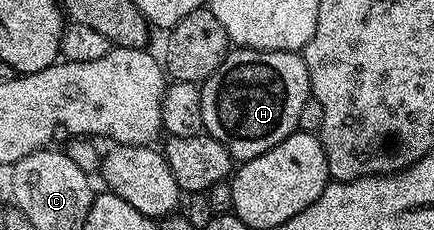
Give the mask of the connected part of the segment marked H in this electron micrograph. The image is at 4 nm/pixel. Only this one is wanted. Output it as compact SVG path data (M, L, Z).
M234 47L225 60L200 85L203 129L223 142L234 161L244 162L267 154L283 138L298 131L303 102L311 98L304 55L296 52L260 52Z

